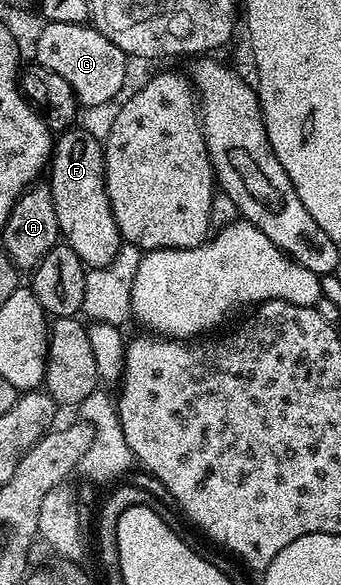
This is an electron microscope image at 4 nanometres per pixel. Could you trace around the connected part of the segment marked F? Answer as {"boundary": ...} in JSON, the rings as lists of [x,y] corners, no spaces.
{"boundary":[[[68,128],[54,139],[49,163],[49,185],[62,241],[88,268],[108,266],[121,245],[117,220],[107,195],[104,143],[87,130]]]}

